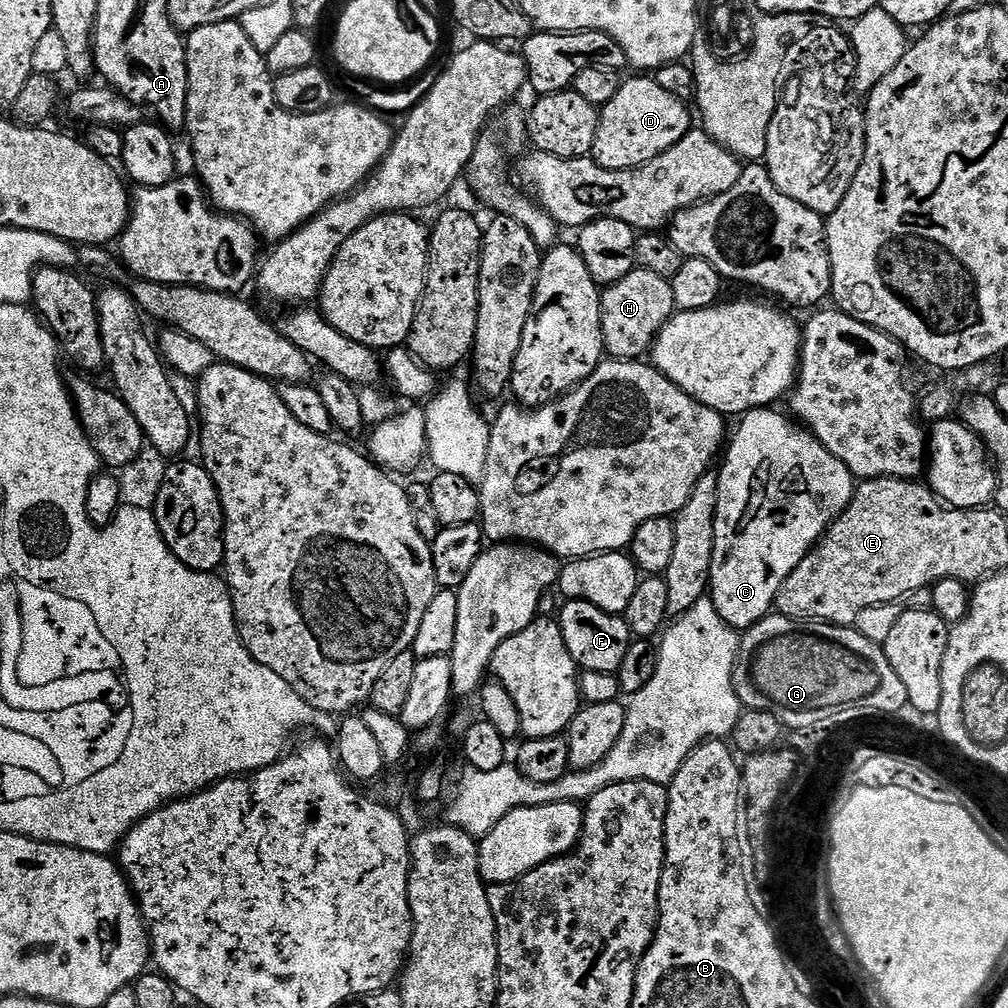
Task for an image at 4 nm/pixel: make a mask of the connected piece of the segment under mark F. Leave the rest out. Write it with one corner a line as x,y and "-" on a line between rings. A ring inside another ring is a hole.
564,600
560,605
558,623
562,638
566,642
566,650
570,650
570,658
574,658
577,669
586,672
619,673
622,658
626,658
626,650
630,650
634,639
623,615
598,610
598,606
590,602

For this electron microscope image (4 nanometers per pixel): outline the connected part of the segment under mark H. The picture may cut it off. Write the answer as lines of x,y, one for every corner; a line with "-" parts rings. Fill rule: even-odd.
633,268
626,278
609,284
600,294
600,321
605,353
614,360
640,360
653,351
656,339
666,322
677,311
672,282
650,274
650,270

